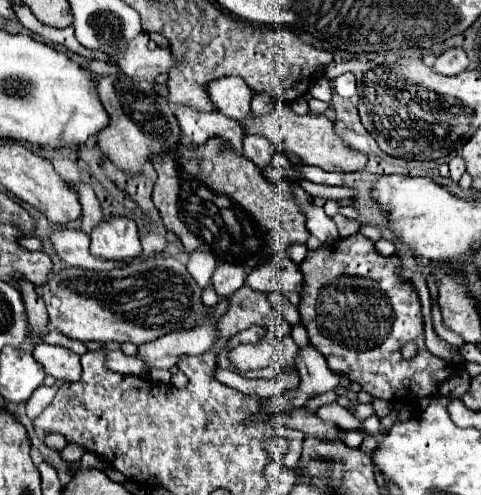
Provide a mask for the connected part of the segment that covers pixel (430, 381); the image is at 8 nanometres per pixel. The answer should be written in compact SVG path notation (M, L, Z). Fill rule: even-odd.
M350 235L338 243L324 245L320 251L310 251L306 259L298 265L304 275L304 289L300 301L302 325L308 331L310 343L326 357L328 367L338 375L348 375L350 381L358 383L374 399L420 399L436 391L436 385L452 375L452 367L432 355L424 345L424 317L416 291L398 277L400 261L398 257L380 257L374 251L374 243L362 235ZM406 343L416 343L418 353L412 361L402 359L402 347Z

